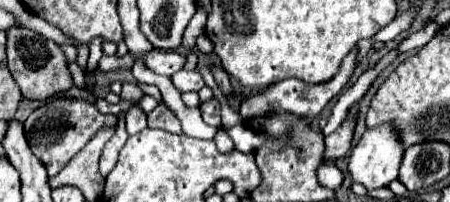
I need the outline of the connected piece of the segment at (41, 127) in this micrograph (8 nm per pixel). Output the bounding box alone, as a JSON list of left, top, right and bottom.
[24,98,116,176]

